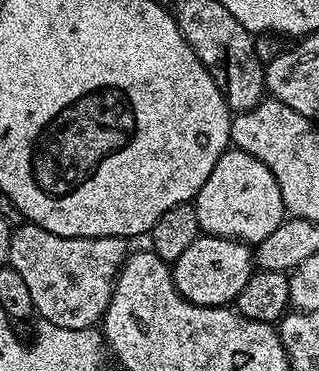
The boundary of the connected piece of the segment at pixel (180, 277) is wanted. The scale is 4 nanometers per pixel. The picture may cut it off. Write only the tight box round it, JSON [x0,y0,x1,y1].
[171,234,253,307]

